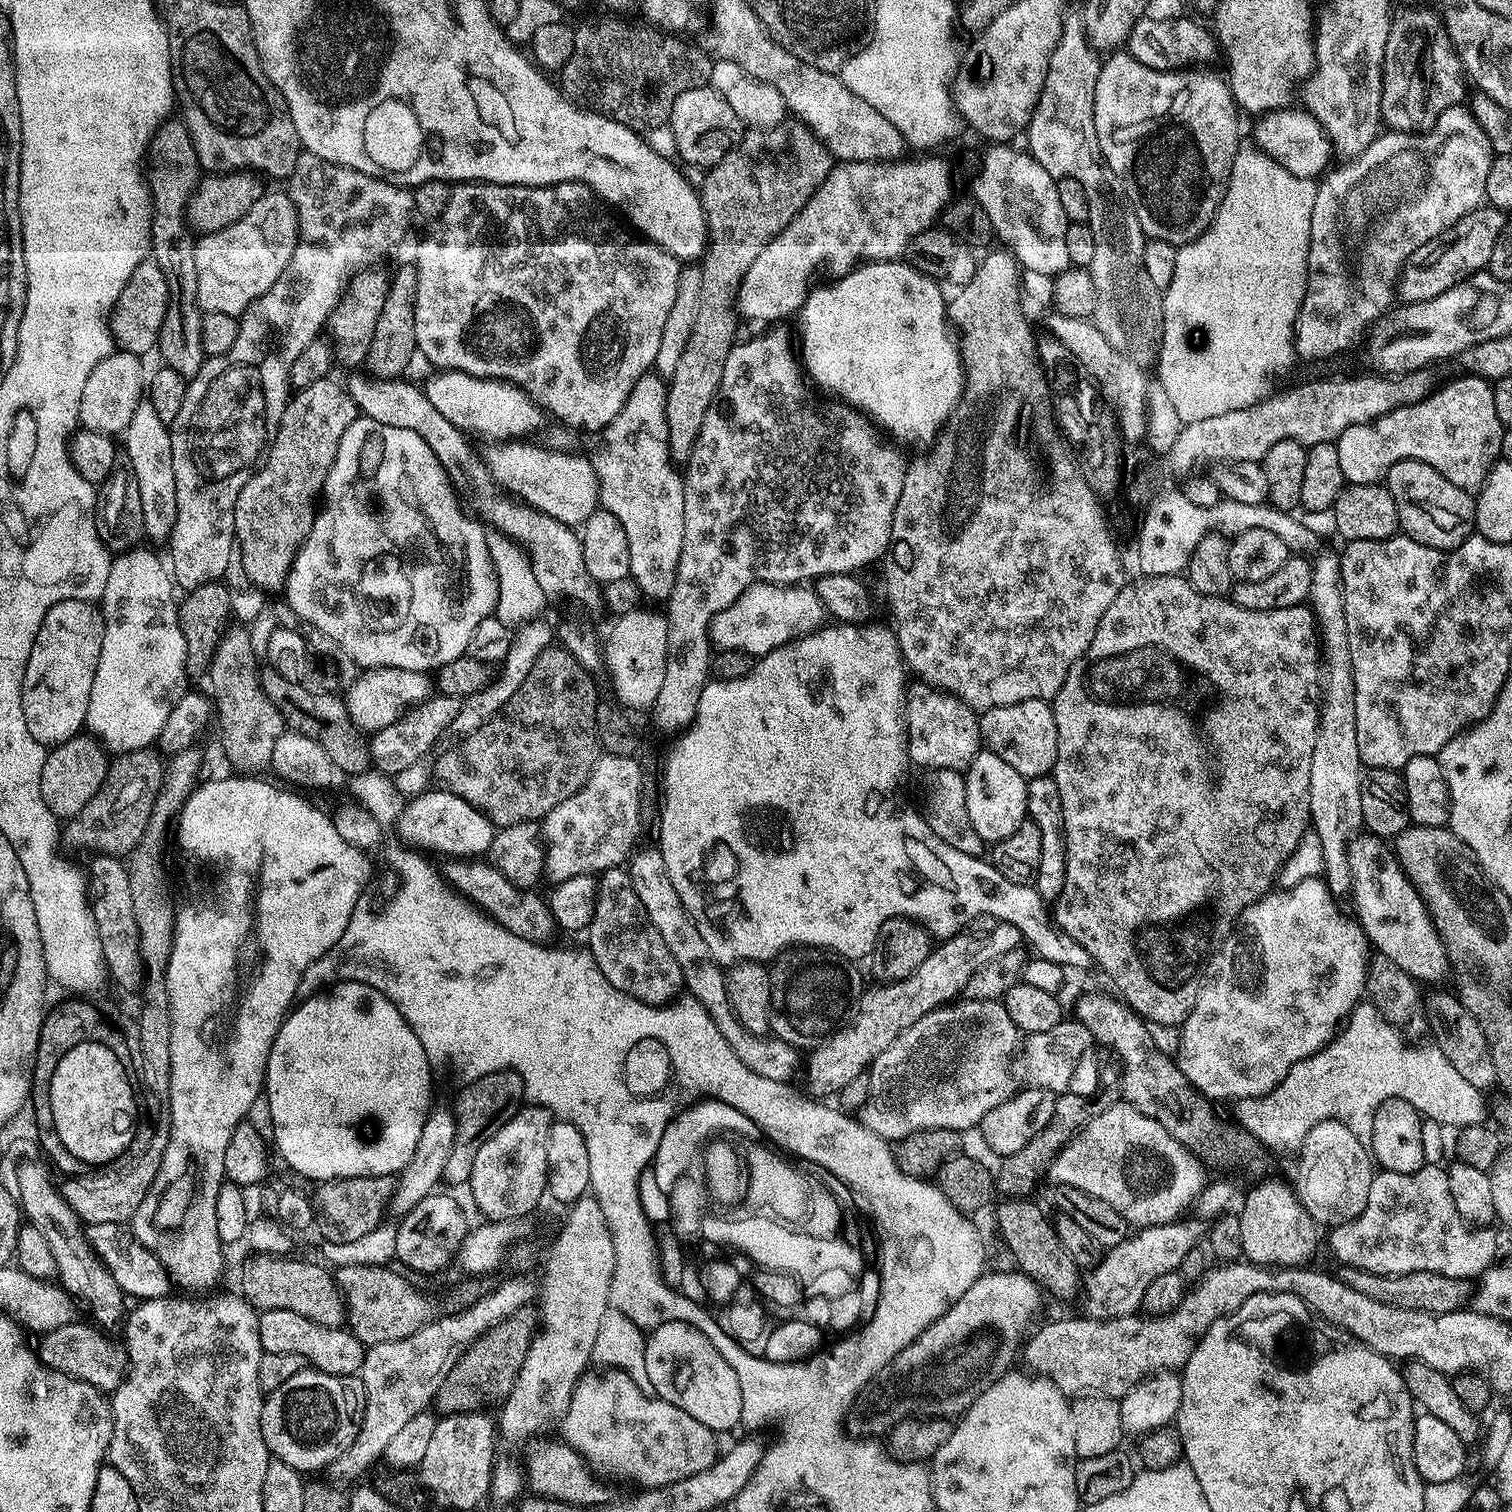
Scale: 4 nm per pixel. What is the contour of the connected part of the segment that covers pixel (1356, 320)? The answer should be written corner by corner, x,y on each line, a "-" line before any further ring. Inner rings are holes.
1458,103
1447,108
1436,119
1435,126
1429,132
1416,135
1410,132
1385,131
1383,134
1377,136
1374,142
1370,142
1370,146
1366,146
1363,154
1355,157
1351,163
1341,163
1344,164
1341,168
1334,169
1335,167
1333,167
1317,183
1316,197
1314,198
1314,214
1310,214
1308,285
1306,286
1306,294
1300,307
1300,313
1296,319
1296,339
1294,341
1297,357
1301,361
1303,359
1322,360
1326,356
1336,355
1340,350
1346,349
1354,340
1358,339
1363,331
1365,333
1370,325
1374,324
1385,312
1393,307
1393,284
1400,269
1403,268
1405,262
1410,258
1410,254
1414,254
1414,250
1418,250
1418,246
1430,242
1435,236
1442,234
1450,226
1454,226
1454,222
1458,222
1458,218
1470,214
1470,210
1479,208
1485,203
1486,174
1490,174
1490,166
1492,165
1493,159
1494,153
1490,142
1486,138
1482,126
1476,121
1471,107
1465,106
1463,103

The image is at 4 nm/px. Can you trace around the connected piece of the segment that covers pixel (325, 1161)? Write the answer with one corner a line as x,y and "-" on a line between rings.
357,980
337,982
314,996
301,999
284,1018
284,1025
274,1038
274,1046
268,1059
268,1073
264,1075
264,1092
270,1104
274,1122
274,1148
280,1151
285,1165
304,1174
317,1182
325,1180
341,1180
355,1176
392,1176
398,1174
410,1162
414,1154
414,1146
418,1146
418,1138
422,1138
422,1128
428,1121
428,1113
433,1107
432,1101
432,1063
426,1058
426,1050
422,1050
422,1042
418,1042
418,1034
410,1030
406,1018
386,998
384,992
374,990
374,986
363,984

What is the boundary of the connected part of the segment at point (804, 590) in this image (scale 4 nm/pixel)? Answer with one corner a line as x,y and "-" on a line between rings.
751,584
740,597
737,598
726,610
722,610
708,625
708,635
711,643
717,649
743,649
771,650
789,644
791,640
799,640
808,636
825,623
826,613
822,602
818,598
815,587
801,586
800,584

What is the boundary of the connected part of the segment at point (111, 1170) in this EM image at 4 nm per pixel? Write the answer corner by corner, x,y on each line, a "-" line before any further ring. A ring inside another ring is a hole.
164,1118
156,1128
157,1136
137,1154
136,1160
124,1158
99,1170
85,1171
88,1172
85,1176
76,1176
62,1184
65,1200
85,1225
91,1226
102,1222
124,1224
131,1221
132,1215
136,1213
138,1206
142,1206
142,1198
146,1198
158,1174
158,1166
162,1166
162,1154
166,1154
166,1142
171,1125
171,1119

